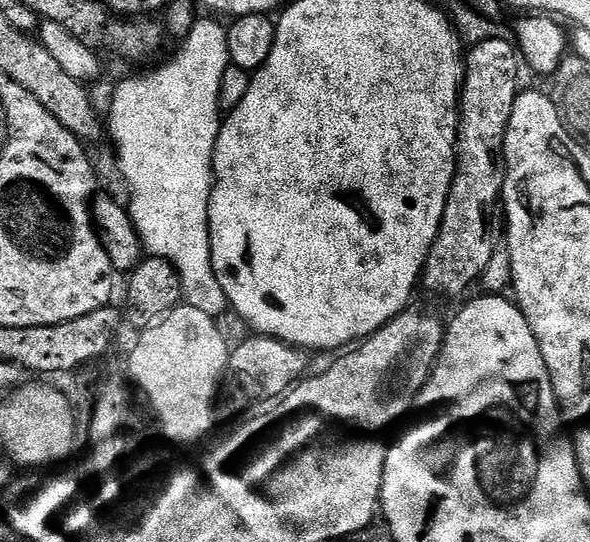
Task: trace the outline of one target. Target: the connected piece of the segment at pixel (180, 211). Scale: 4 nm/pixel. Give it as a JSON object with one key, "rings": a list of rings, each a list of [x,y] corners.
{"rings":[[[213,16],[198,17],[191,32],[180,43],[181,51],[166,66],[116,83],[114,102],[107,113],[107,134],[117,145],[117,162],[129,185],[127,209],[137,235],[141,237],[144,253],[163,258],[177,269],[184,305],[221,316],[224,310],[230,309],[230,304],[223,292],[223,284],[219,284],[219,276],[215,276],[211,260],[209,201],[214,183],[213,153],[223,121],[219,84],[223,84],[223,72],[227,72],[231,63],[227,46],[229,31],[216,21],[220,22]]]}

